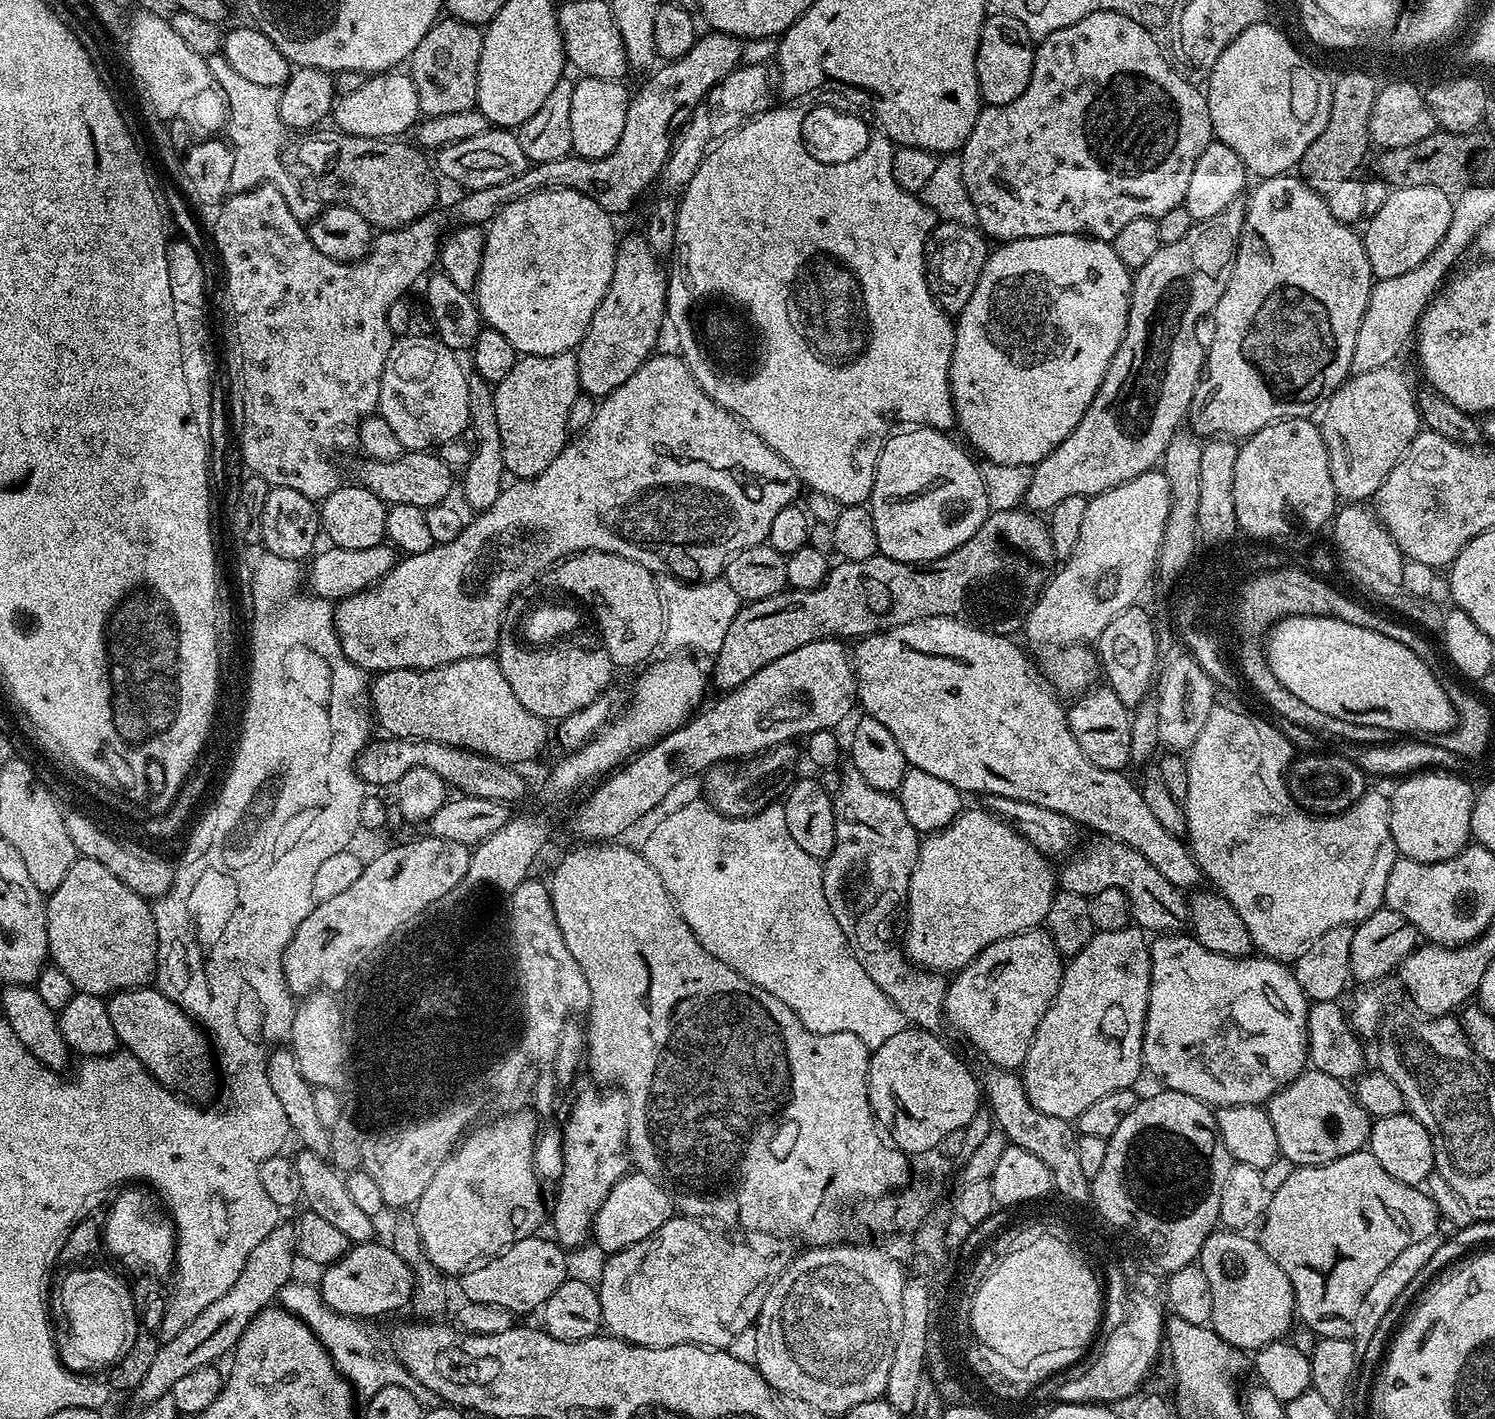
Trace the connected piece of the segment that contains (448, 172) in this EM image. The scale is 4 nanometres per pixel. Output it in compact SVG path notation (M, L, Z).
M497 127L478 134L478 138L466 138L466 142L447 144L445 148L439 149L435 156L435 171L441 177L444 175L446 179L461 184L461 189L464 190L498 186L502 182L522 174L530 163L526 154L522 154L522 146L518 142L516 132Z

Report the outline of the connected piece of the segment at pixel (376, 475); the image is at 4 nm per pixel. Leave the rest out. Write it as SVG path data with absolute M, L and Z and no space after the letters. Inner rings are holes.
M405 451L396 460L363 461L360 468L359 483L370 490L385 505L405 504L422 509L435 504L443 504L452 492L452 476L454 470L435 451Z

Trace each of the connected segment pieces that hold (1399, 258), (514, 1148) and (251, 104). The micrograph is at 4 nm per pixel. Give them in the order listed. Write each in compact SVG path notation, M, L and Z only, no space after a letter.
M1434 186L1392 188L1386 203L1382 205L1382 210L1367 217L1362 228L1366 258L1370 258L1373 277L1376 280L1398 278L1398 274L1414 270L1434 250L1434 246L1442 242L1446 226L1450 226L1451 213L1452 200L1449 193L1440 188Z
M512 1112L509 1116L500 1116L493 1124L488 1124L485 1128L469 1131L463 1137L462 1143L455 1150L451 1151L448 1157L441 1162L437 1168L437 1173L430 1178L430 1184L426 1186L425 1192L419 1201L414 1204L414 1219L418 1226L418 1234L422 1238L422 1246L426 1246L426 1254L434 1266L438 1266L438 1270L445 1274L459 1274L467 1272L469 1268L481 1263L485 1258L497 1256L499 1252L504 1251L514 1242L518 1242L527 1236L537 1235L541 1231L540 1223L546 1220L546 1204L544 1208L544 1196L540 1193L542 1181L535 1172L535 1148L538 1137L538 1127L536 1128L536 1120L528 1112Z
M222 54L207 57L210 74L222 86L228 99L228 122L226 125L227 139L234 154L234 170L230 170L230 189L232 192L245 192L259 184L270 183L278 186L288 199L288 205L295 210L296 217L307 222L316 215L318 208L315 203L304 204L305 193L300 185L290 178L284 169L283 150L286 143L286 129L280 117L280 89L270 86L258 86L242 78L242 74L231 69Z

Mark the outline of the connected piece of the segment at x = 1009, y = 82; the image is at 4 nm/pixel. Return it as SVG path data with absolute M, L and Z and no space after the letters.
M992 12L985 15L976 55L976 73L981 101L985 105L1014 102L1014 98L1018 98L1018 94L1022 94L1022 90L1026 90L1030 82L1035 57L1034 37L1022 22L1018 22L1018 18L1005 12Z

